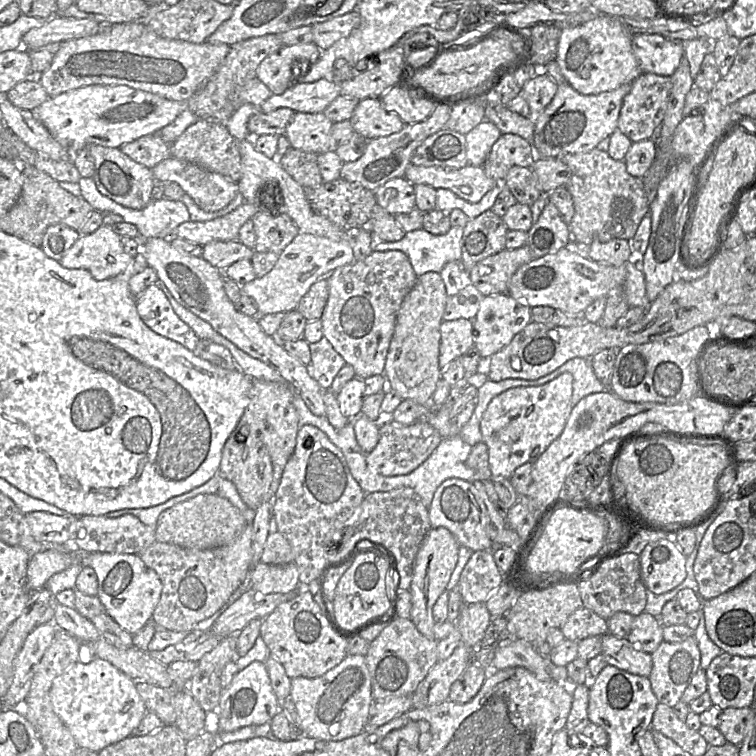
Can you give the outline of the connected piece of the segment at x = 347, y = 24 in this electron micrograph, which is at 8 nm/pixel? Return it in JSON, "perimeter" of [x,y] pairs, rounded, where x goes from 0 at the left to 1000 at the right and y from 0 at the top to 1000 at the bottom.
{"perimeter":[[[472,13],[437,28],[418,30],[413,34],[414,56],[425,67],[433,66],[451,50],[459,49],[476,30],[478,21]]]}

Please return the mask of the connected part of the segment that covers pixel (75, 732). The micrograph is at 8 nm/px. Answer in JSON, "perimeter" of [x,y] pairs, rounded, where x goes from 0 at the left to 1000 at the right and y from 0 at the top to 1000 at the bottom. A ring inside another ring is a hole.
{"perimeter":[[[130,869],[118,877],[102,874],[71,899],[66,913],[70,938],[104,989],[131,996],[140,987],[175,972],[194,943],[179,902]]]}

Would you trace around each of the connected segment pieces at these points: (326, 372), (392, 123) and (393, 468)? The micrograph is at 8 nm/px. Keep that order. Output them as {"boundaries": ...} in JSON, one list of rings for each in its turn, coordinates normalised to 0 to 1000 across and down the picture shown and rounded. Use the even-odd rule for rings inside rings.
{"boundaries":[[[[431,446],[409,455],[411,466],[410,492],[427,516],[435,516],[439,505],[458,481]]],[[[501,130],[476,132],[462,160],[472,177],[484,185],[515,180],[536,167],[522,148],[508,143]]],[[[563,554],[542,562],[515,556],[501,563],[501,582],[496,593],[485,601],[485,616],[507,630],[538,628],[562,611],[585,583],[585,578]]]]}

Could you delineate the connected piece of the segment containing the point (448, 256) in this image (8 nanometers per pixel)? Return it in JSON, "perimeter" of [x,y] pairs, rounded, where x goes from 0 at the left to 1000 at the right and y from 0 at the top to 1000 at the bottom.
{"perimeter":[[[598,299],[585,311],[574,311],[561,303],[537,307],[536,312],[521,320],[499,319],[493,332],[528,331],[534,333],[550,361],[557,365],[565,360],[582,361],[589,349],[610,345],[611,299]]]}

